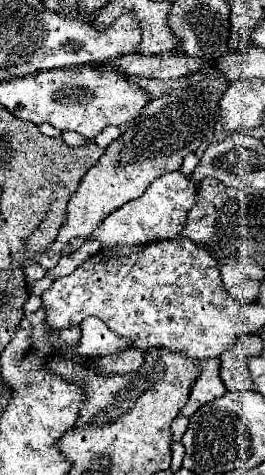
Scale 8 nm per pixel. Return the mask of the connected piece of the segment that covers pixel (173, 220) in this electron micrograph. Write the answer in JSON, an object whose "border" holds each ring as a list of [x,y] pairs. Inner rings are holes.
{"border":[[[168,172],[158,180],[154,180],[140,198],[136,198],[134,202],[126,202],[122,208],[106,216],[106,220],[102,220],[102,224],[94,230],[92,236],[74,238],[70,240],[70,244],[74,248],[80,248],[84,240],[96,240],[104,248],[114,248],[126,244],[146,244],[158,238],[168,238],[168,240],[176,238],[178,232],[184,228],[186,212],[192,208],[192,204],[196,204],[196,200],[198,200],[198,188],[190,184],[190,180],[184,174]]]}

